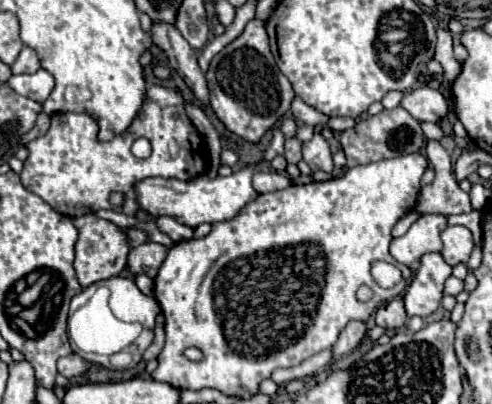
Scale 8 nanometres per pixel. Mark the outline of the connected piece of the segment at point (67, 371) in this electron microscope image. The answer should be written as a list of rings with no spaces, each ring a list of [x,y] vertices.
[[[68,354],[64,358],[58,360],[58,372],[66,378],[72,378],[72,376],[80,376],[82,372],[86,372],[88,368],[92,368],[94,364],[90,362],[84,362],[78,354]]]

